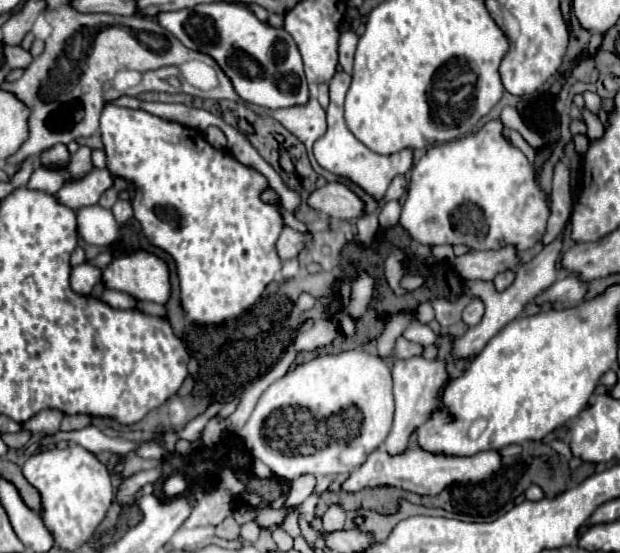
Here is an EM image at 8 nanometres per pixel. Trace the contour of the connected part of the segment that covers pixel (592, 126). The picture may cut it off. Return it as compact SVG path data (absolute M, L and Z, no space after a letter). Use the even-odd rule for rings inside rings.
M583 108L581 114L583 114L583 120L585 120L585 124L587 124L587 136L589 136L591 140L601 138L601 134L603 134L603 124L601 124L601 120L599 120L591 110L587 110L587 108Z

